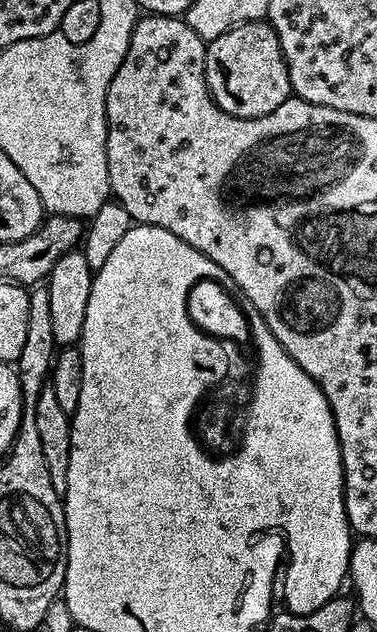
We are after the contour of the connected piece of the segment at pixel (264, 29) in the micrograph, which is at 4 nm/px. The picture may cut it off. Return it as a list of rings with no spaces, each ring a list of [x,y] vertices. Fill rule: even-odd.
[[[265,19],[248,20],[209,41],[206,45],[206,84],[220,110],[240,118],[272,114],[280,102],[291,99],[288,66],[273,26]]]

